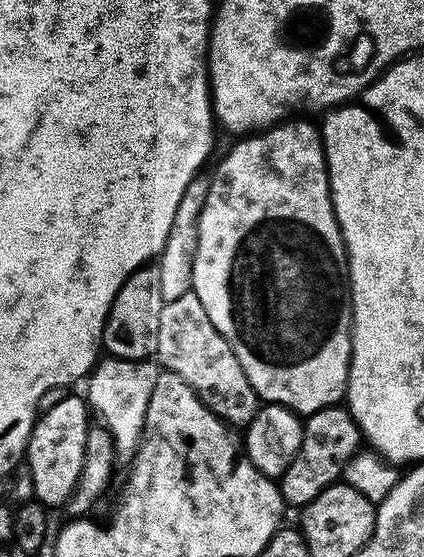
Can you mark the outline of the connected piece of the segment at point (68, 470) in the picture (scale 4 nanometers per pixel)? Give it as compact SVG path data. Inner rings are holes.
M69 394L51 410L40 413L33 421L29 435L27 463L31 466L31 478L35 478L35 498L46 506L64 506L69 495L77 488L79 474L83 470L83 446L87 442L87 430L91 426L91 412L86 401Z

